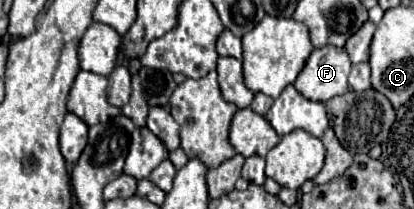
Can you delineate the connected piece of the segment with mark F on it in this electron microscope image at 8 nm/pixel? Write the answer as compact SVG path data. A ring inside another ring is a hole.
M321 47L315 49L307 59L303 71L295 81L295 89L311 101L327 103L329 99L349 91L349 71L351 61L343 49Z

